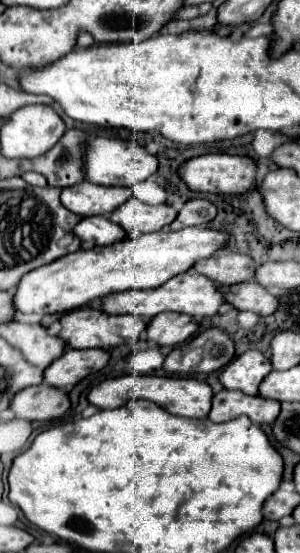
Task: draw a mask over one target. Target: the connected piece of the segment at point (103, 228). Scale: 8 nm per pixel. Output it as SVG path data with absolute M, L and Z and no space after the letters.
M84 217L76 227L74 233L84 241L84 243L94 243L94 245L112 245L120 239L126 237L126 231L120 229L120 225L112 223L106 217Z

